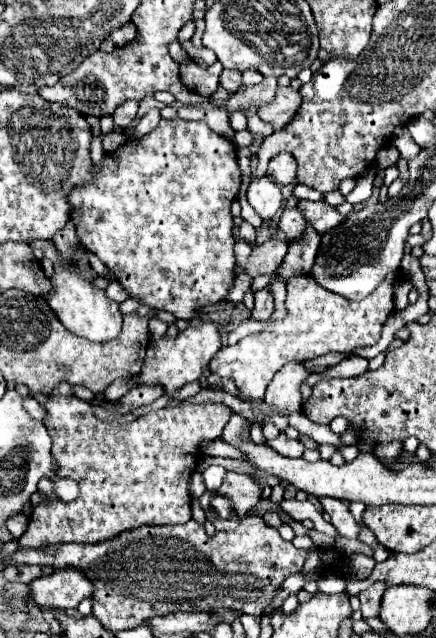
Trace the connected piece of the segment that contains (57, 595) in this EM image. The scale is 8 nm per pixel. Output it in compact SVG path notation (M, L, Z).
M56 568L52 574L36 578L30 584L30 590L32 590L30 598L36 606L68 610L68 608L76 608L84 598L92 596L92 582L88 580L88 576L84 576L84 572L76 572L76 568Z

